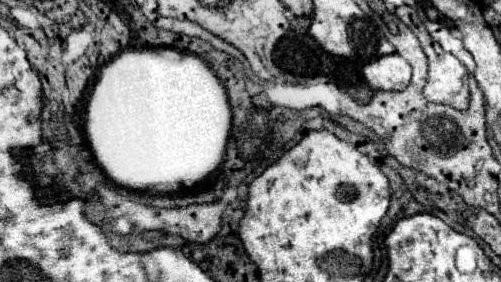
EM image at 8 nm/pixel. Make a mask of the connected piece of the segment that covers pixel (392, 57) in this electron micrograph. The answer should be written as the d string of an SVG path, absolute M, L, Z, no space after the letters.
M390 53L386 57L378 57L362 69L364 79L372 89L400 91L410 83L410 65L398 53Z

